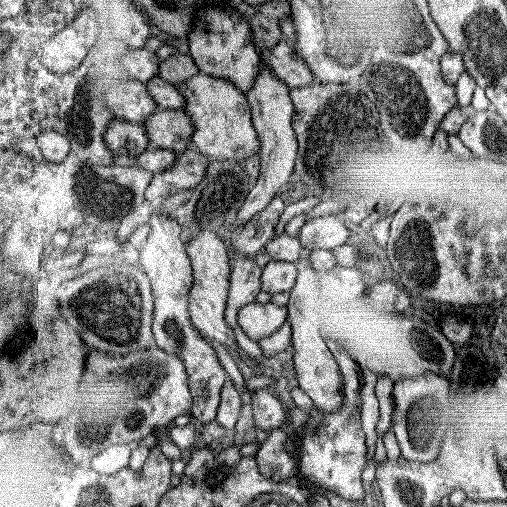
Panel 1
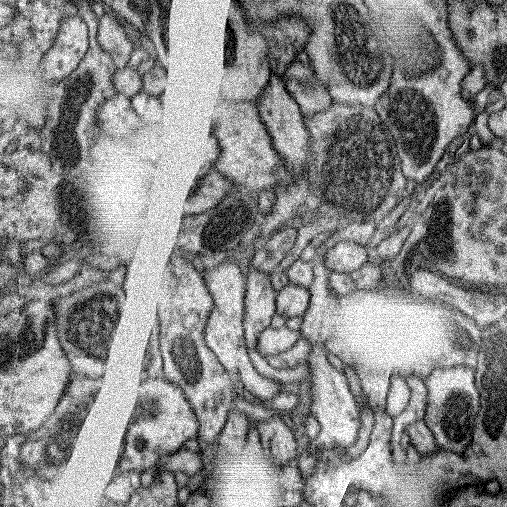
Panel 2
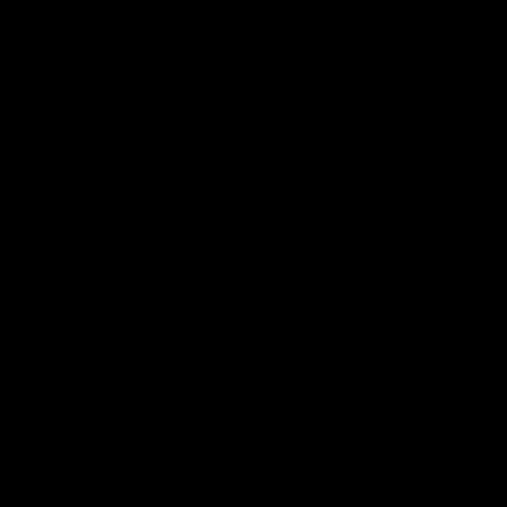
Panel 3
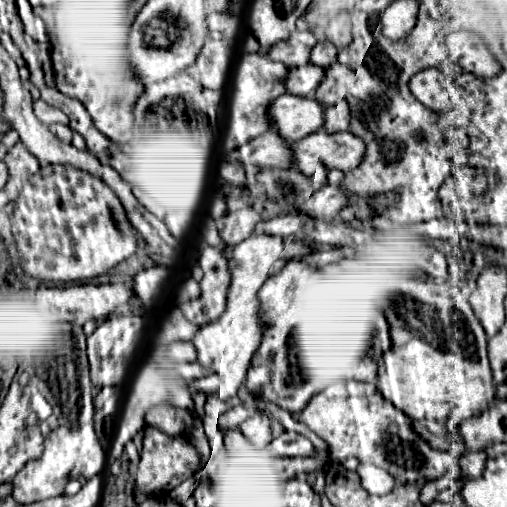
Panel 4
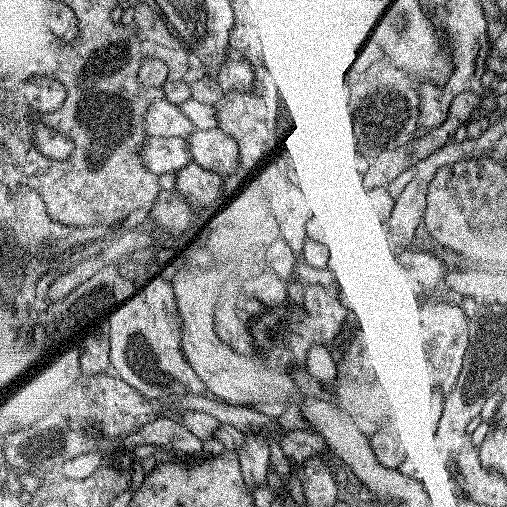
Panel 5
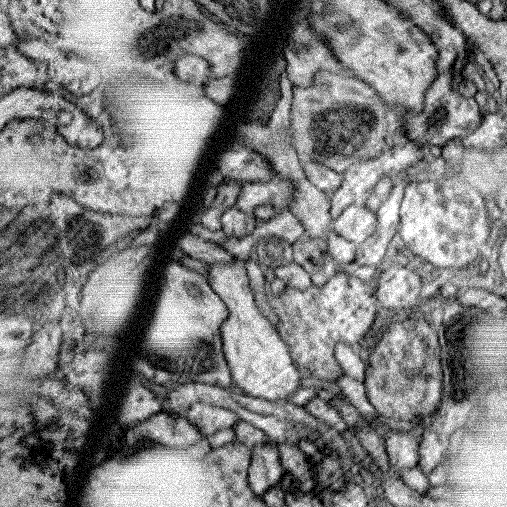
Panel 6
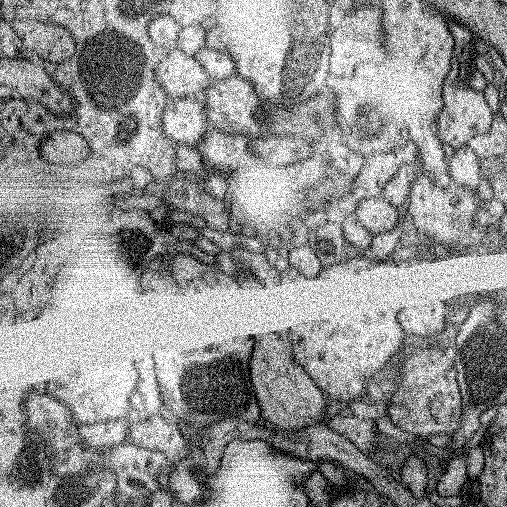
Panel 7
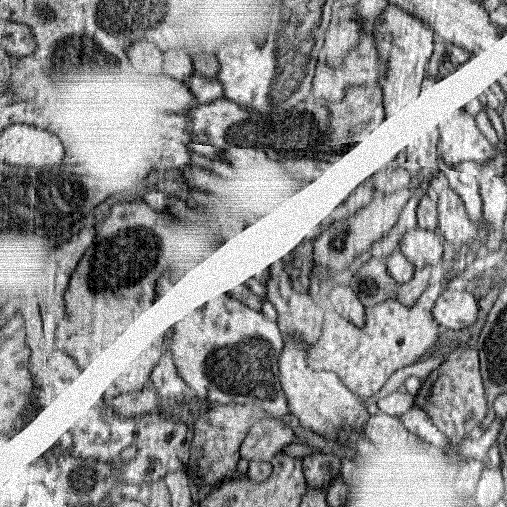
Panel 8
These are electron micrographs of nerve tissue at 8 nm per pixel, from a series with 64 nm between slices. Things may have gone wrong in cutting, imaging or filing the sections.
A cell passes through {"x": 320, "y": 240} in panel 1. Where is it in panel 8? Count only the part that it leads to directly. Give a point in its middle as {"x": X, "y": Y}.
{"x": 423, "y": 248}

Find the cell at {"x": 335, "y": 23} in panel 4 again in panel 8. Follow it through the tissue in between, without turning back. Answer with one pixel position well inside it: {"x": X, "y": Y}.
{"x": 144, "y": 55}

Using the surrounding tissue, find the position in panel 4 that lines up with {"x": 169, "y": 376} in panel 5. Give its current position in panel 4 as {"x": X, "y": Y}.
{"x": 272, "y": 379}

